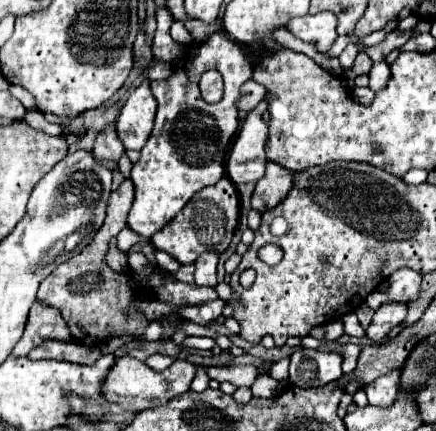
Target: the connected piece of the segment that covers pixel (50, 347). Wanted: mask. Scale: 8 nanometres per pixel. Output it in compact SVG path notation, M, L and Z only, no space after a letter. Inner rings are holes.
M44 341L42 345L34 347L28 353L28 359L58 359L58 361L70 361L70 363L84 363L92 365L98 357L102 357L98 347L78 345L78 343L64 343L64 341Z

